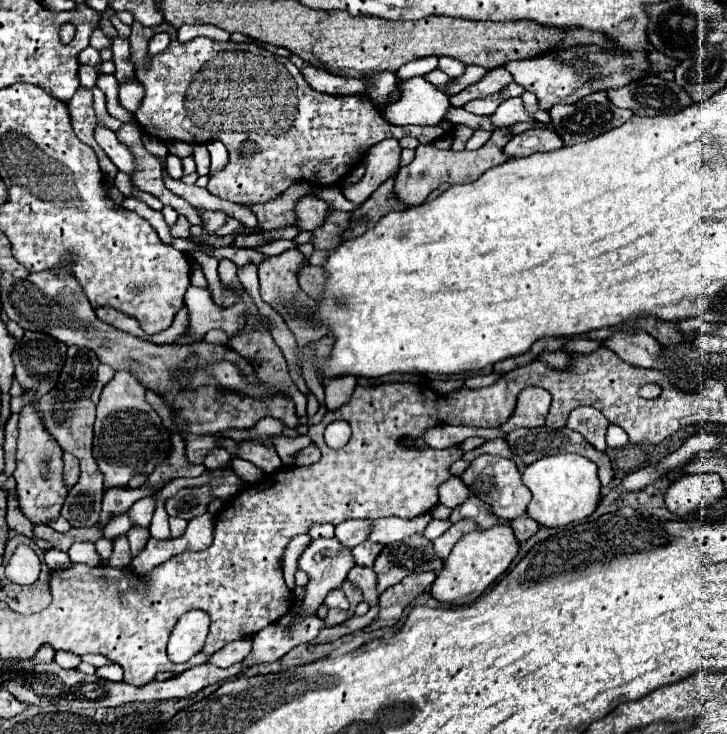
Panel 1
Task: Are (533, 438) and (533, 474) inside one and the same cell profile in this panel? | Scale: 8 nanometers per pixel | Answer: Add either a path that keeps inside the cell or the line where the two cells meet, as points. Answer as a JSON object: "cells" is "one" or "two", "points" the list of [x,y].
{"cells":"two","points":[[527,465],[531,465],[538,461],[538,459],[548,455],[577,453],[595,463],[601,486]]}

